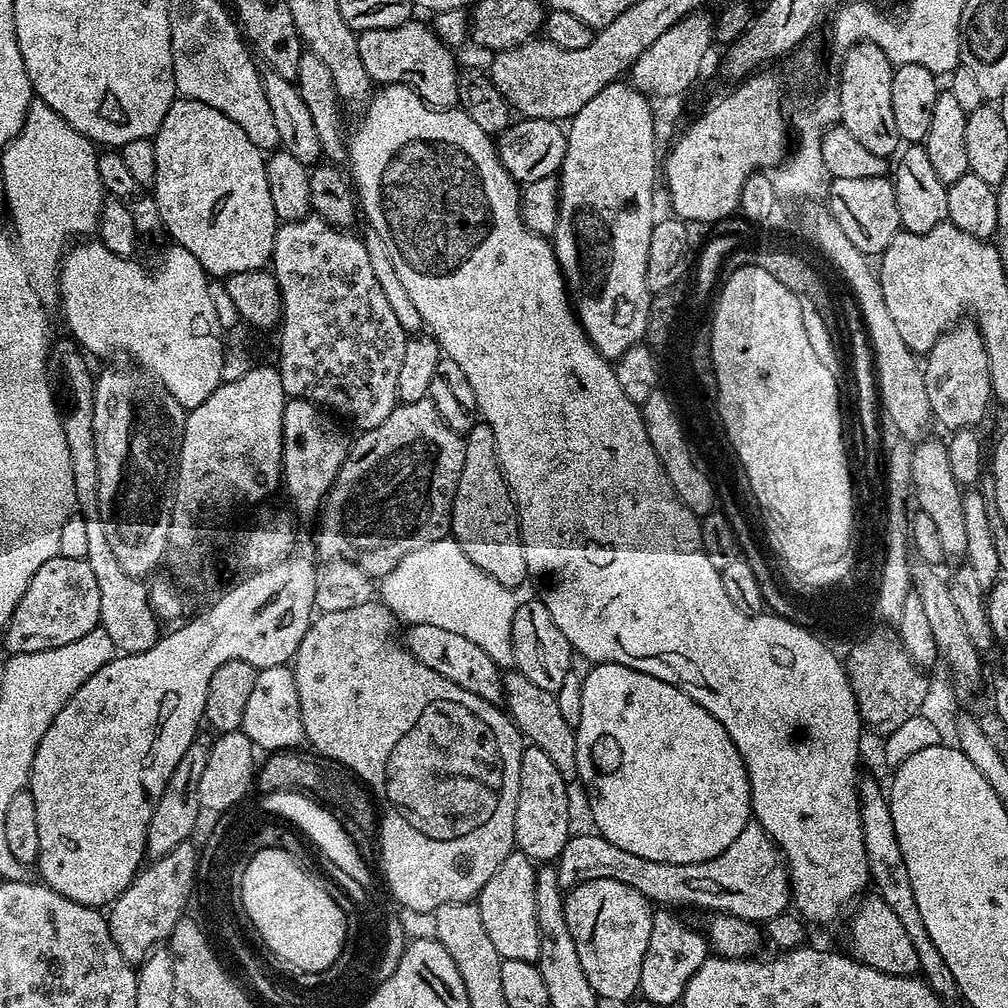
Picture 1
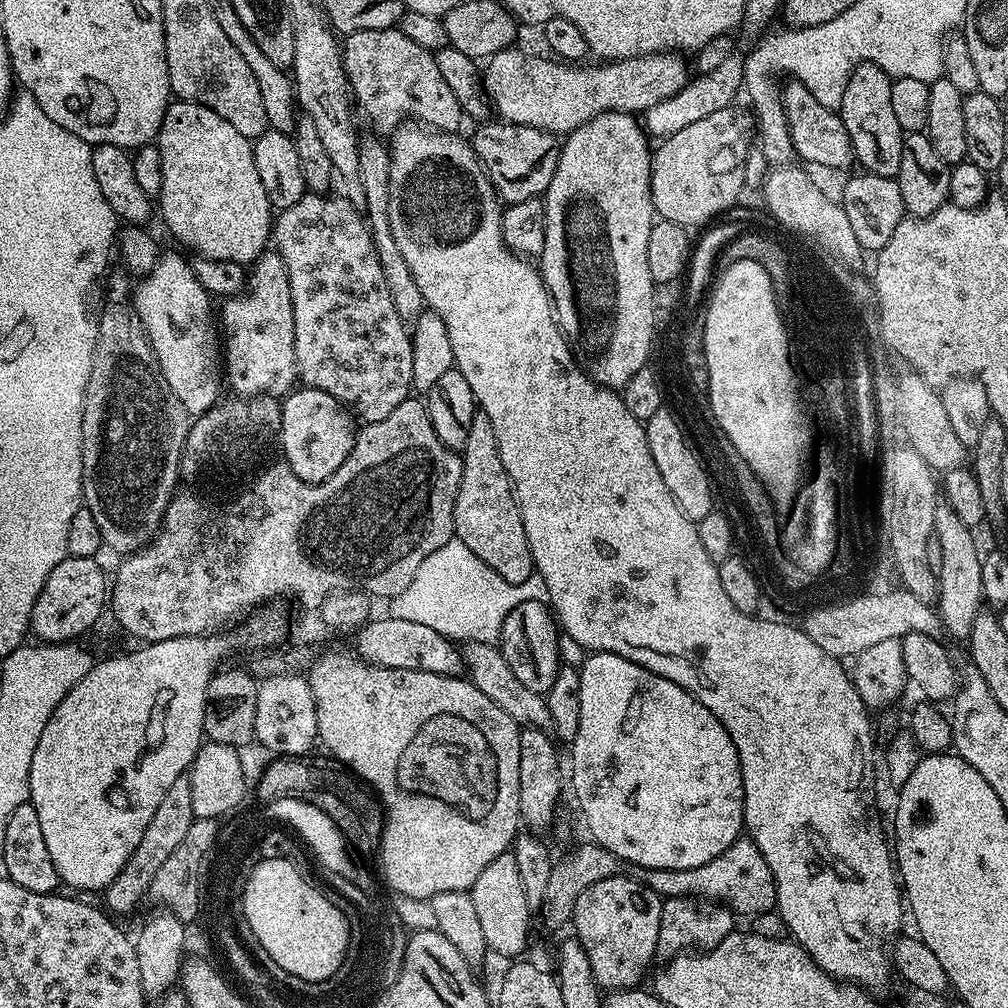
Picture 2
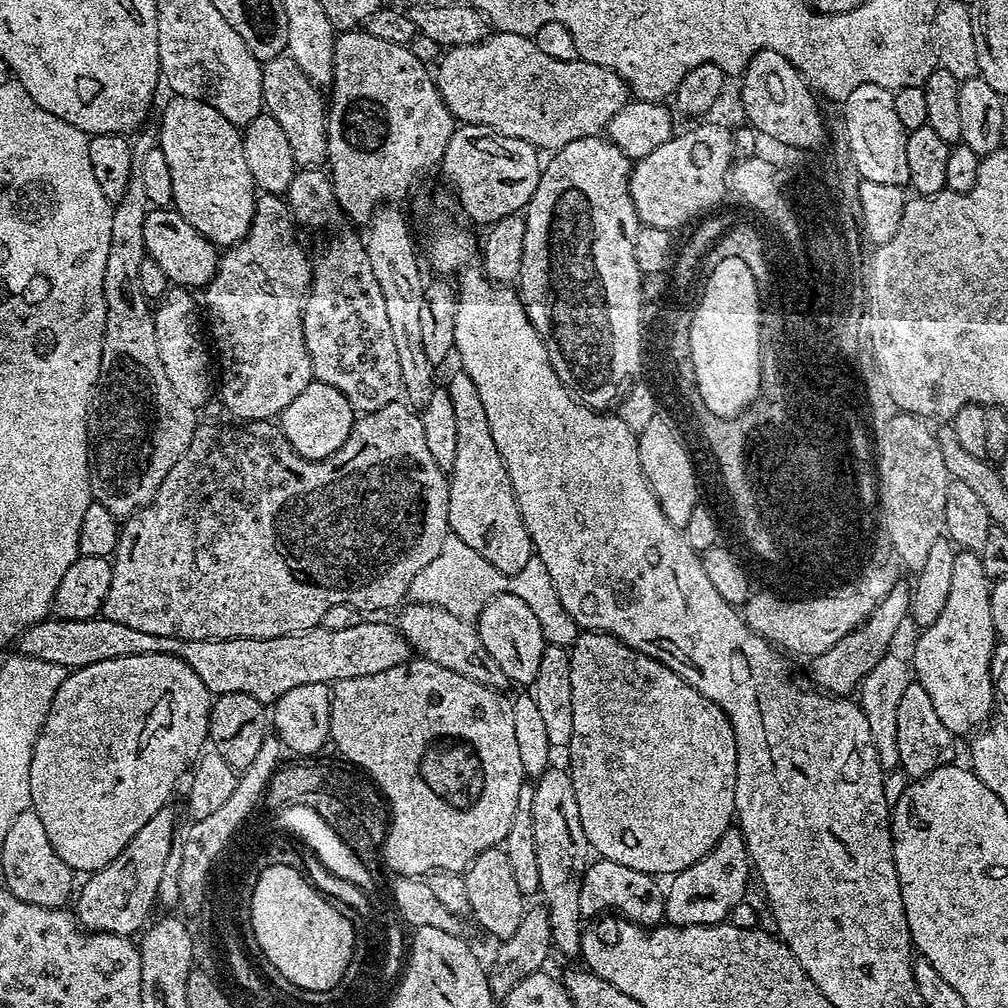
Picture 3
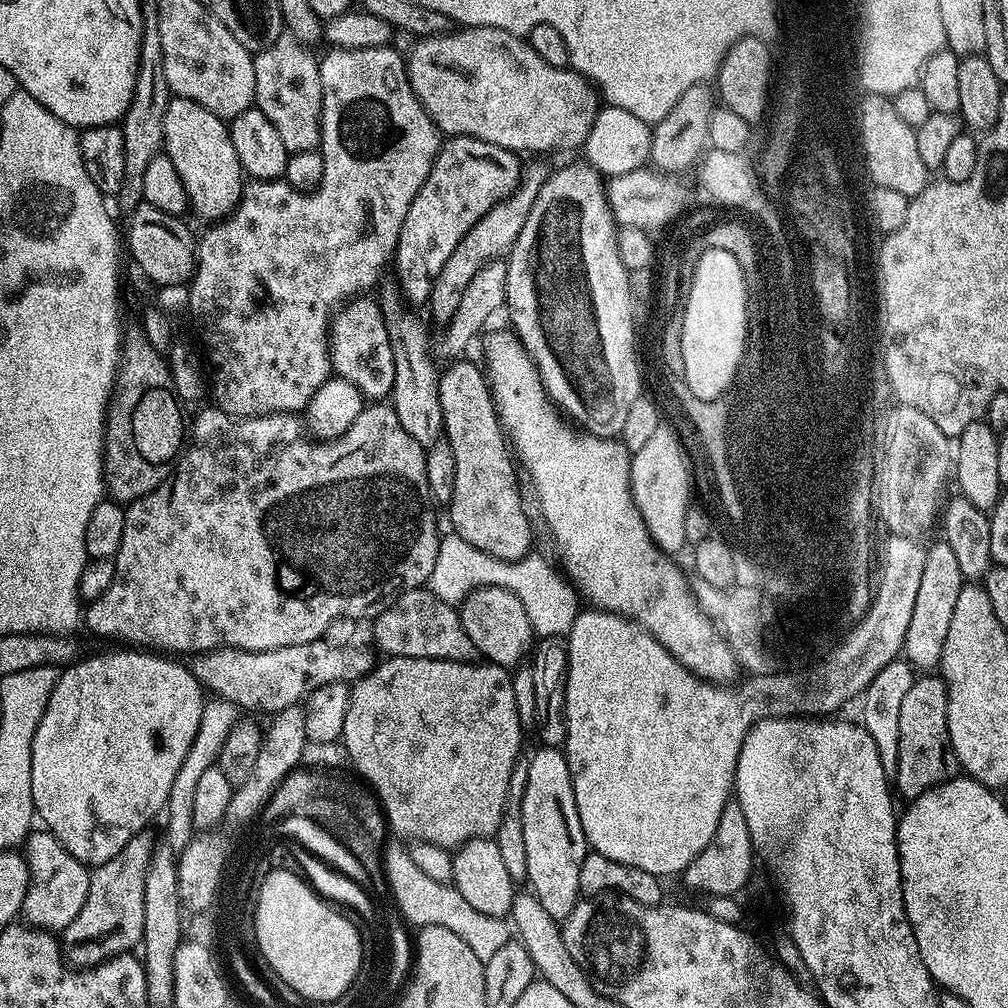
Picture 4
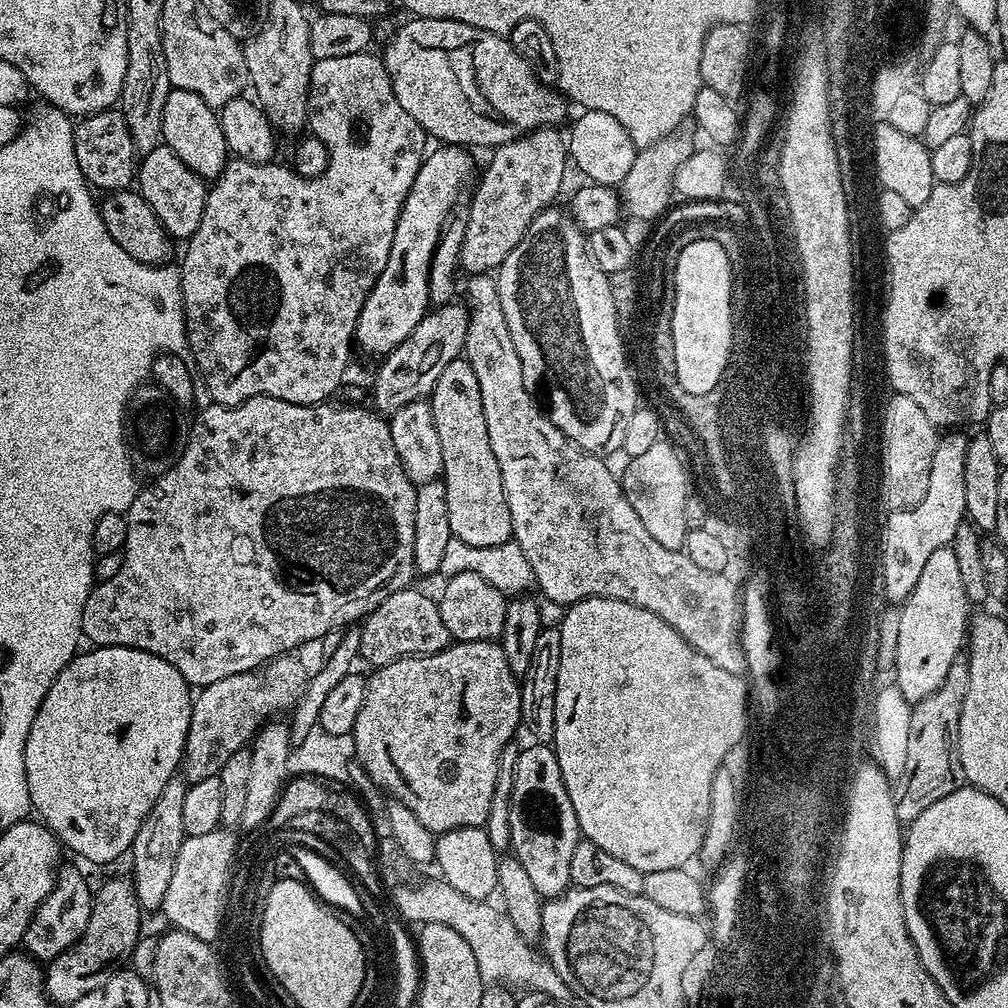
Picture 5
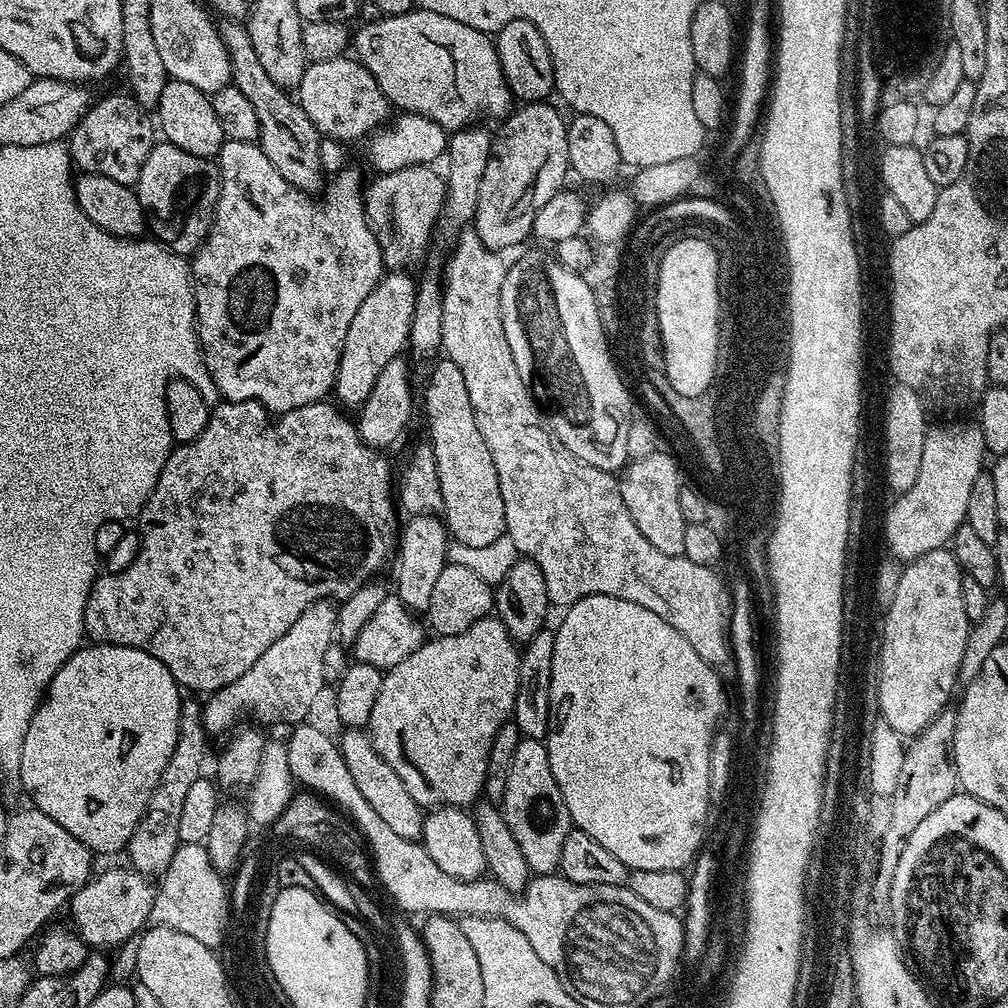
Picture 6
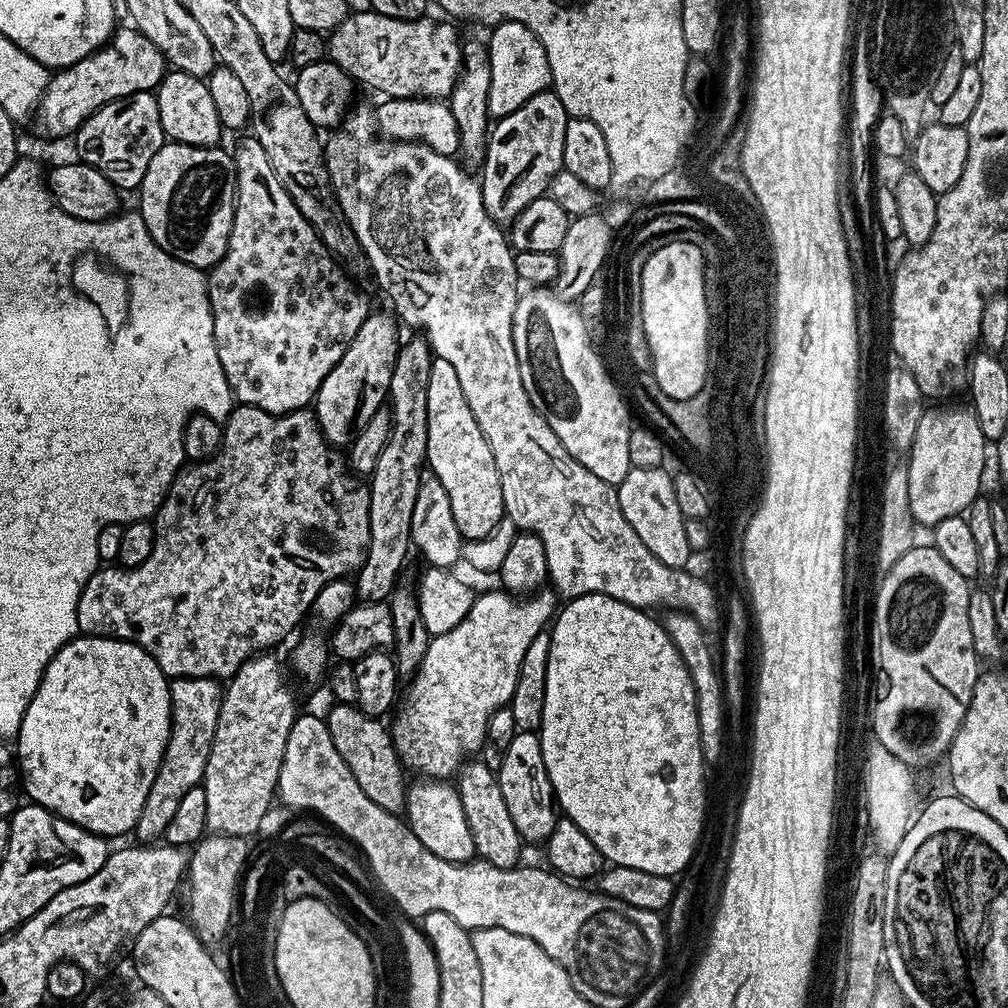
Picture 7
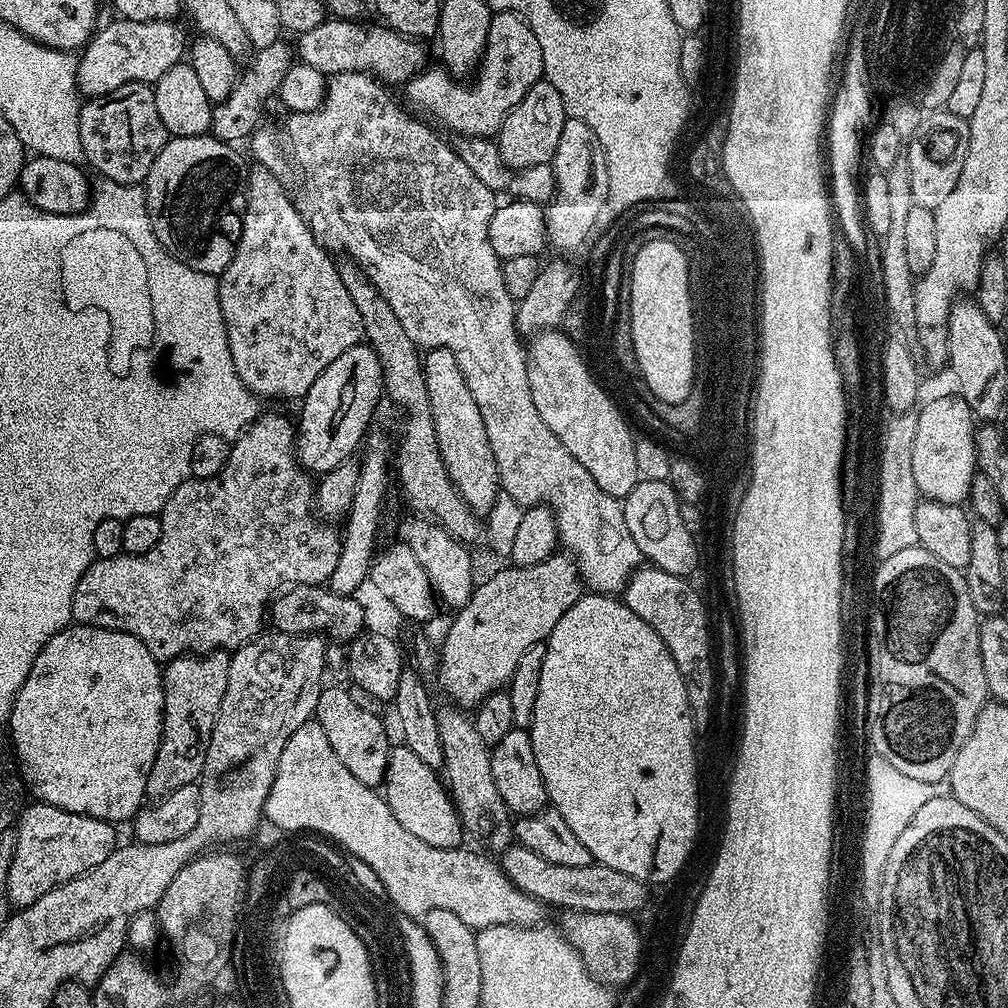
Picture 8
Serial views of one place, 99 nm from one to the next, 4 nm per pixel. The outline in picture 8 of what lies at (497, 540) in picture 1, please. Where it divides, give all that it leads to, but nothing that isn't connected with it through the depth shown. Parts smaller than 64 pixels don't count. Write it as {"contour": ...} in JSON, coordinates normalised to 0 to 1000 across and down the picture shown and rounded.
{"contour":[[[424,346],[420,350],[419,360],[423,387],[427,391],[427,407],[431,411],[431,431],[435,433],[435,446],[446,470],[446,478],[450,478],[454,490],[462,498],[462,502],[466,502],[468,508],[477,514],[483,513],[486,502],[490,502],[498,485],[490,450],[486,446],[486,435],[482,435],[482,422],[478,419],[478,411],[474,407],[474,399],[470,399],[470,391],[466,391],[466,383],[462,383],[462,375],[458,375],[454,355],[450,355],[446,347]]]}

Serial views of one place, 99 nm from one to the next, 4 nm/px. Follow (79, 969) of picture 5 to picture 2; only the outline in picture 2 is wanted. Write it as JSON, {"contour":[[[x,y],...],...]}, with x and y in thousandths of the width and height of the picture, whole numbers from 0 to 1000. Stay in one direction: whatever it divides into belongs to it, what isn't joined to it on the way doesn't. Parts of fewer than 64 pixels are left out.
{"contour":[[[181,769],[177,772],[177,776],[169,780],[169,784],[165,784],[165,792],[161,792],[157,804],[153,804],[153,812],[149,812],[149,819],[145,819],[141,835],[137,835],[133,847],[129,847],[117,871],[113,871],[113,875],[109,875],[106,881],[102,882],[101,890],[103,889],[104,897],[102,900],[108,906],[131,905],[142,895],[143,889],[145,893],[151,884],[153,867],[157,867],[161,855],[165,855],[165,851],[169,851],[169,847],[173,847],[175,840],[181,836],[181,831],[185,831],[185,823],[188,823],[191,813],[192,796],[188,793],[188,776],[186,769]]]}

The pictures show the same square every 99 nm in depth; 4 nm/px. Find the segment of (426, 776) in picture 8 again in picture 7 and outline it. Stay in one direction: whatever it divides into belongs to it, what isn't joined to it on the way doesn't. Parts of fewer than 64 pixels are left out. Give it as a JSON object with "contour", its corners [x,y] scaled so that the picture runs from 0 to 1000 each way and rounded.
{"contour":[[[428,772],[414,773],[414,778],[406,777],[405,797],[403,799],[403,816],[405,822],[427,843],[427,847],[435,847],[435,851],[442,851],[442,855],[463,857],[472,849],[470,827],[466,827],[466,819],[462,815],[462,804],[458,804],[458,792],[452,787],[452,779],[439,774]]]}

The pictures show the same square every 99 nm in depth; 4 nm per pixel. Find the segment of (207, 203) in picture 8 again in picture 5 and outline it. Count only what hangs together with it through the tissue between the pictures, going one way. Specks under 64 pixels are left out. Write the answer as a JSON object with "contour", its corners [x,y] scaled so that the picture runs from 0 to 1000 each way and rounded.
{"contour":[[[160,145],[142,152],[137,163],[137,183],[138,179],[139,195],[149,204],[149,208],[153,208],[155,215],[163,221],[163,226],[167,229],[168,234],[183,240],[193,232],[196,228],[196,220],[200,220],[200,208],[204,204],[204,196],[206,195],[207,184],[201,175],[192,173],[192,169],[188,169],[188,165],[185,165],[185,161],[181,161],[181,157],[177,157],[177,153],[173,153],[171,147]]]}

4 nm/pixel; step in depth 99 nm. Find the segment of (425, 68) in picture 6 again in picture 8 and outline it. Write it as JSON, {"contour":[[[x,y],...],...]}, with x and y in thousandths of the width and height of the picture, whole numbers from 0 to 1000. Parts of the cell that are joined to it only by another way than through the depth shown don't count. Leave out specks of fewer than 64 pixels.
{"contour":[[[323,18],[312,26],[312,30],[297,33],[295,40],[298,41],[292,44],[297,63],[312,65],[312,69],[321,72],[322,76],[333,75],[336,71],[364,71],[385,85],[404,83],[407,76],[422,66],[422,45],[418,41],[376,23],[361,23]]]}

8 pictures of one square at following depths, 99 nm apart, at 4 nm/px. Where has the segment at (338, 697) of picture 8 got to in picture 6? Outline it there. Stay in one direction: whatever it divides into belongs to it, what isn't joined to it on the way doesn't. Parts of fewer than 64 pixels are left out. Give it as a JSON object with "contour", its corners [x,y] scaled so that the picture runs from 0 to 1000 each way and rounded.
{"contour":[[[341,722],[336,727],[335,737],[339,752],[343,756],[343,764],[347,764],[347,772],[351,772],[355,784],[359,784],[359,792],[367,796],[368,802],[390,821],[391,827],[404,833],[416,834],[421,828],[422,803],[415,796],[411,796],[411,791],[407,784],[403,784],[399,772],[391,768],[391,760],[387,760],[387,756],[383,756],[383,752],[379,752],[379,748],[371,744],[369,732],[364,725],[359,722]]]}

